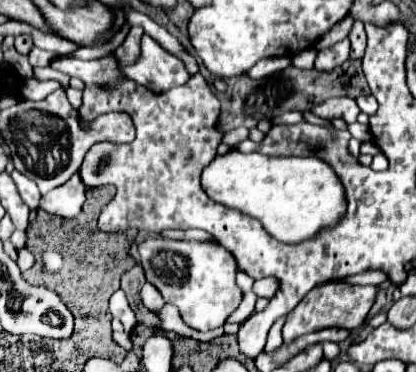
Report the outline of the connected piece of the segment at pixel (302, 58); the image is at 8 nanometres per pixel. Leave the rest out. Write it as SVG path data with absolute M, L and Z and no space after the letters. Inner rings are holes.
M305 49L297 55L291 57L291 65L293 67L301 67L301 69L313 69L313 59L315 59L315 49Z

